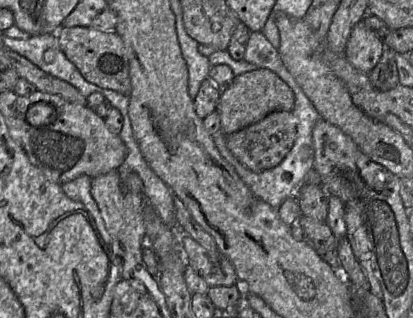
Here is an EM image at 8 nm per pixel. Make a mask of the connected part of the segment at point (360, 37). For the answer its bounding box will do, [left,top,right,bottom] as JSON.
[344,21,384,74]

